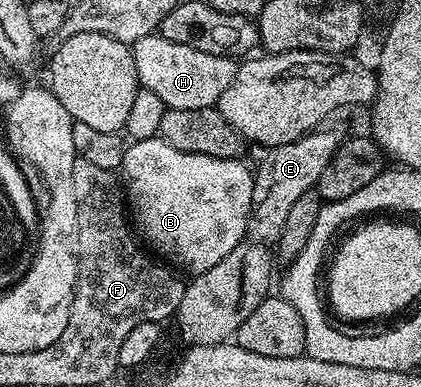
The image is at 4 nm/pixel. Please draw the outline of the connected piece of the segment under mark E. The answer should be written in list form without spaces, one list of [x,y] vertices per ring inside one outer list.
[[[326,126],[265,153],[266,157],[259,162],[258,168],[253,169],[252,206],[246,223],[246,236],[251,241],[267,246],[277,245],[284,230],[284,221],[288,218],[288,210],[292,210],[300,194],[311,191],[317,185],[320,174],[324,174],[324,166],[328,166],[334,157],[339,143],[340,136]]]

